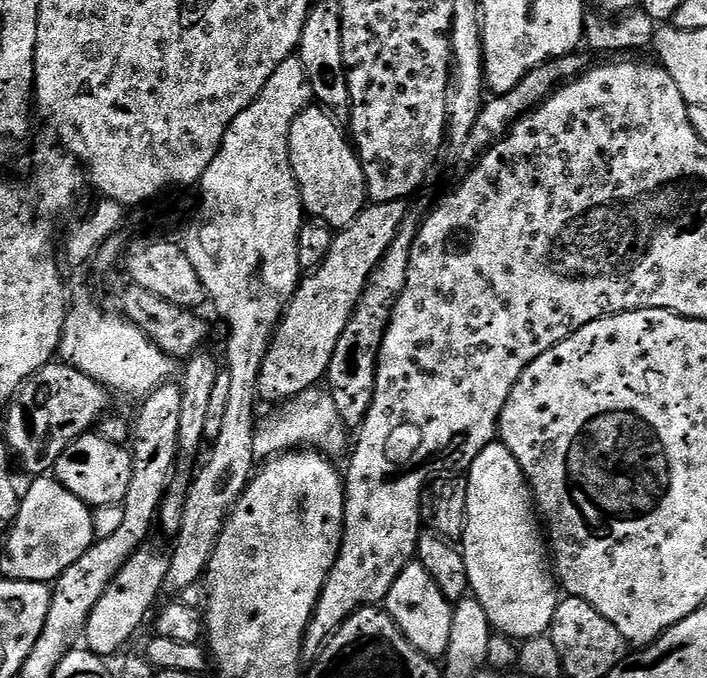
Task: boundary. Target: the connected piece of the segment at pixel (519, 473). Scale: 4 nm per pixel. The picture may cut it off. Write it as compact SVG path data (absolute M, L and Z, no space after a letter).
M493 442L481 450L467 471L468 521L462 537L462 551L471 595L478 602L482 602L482 610L486 610L486 618L490 618L497 633L503 633L516 642L545 635L552 627L554 610L560 604L562 596L550 567L550 548L546 543L546 536L534 507L532 489L524 476L522 466L518 466L514 454L505 444Z

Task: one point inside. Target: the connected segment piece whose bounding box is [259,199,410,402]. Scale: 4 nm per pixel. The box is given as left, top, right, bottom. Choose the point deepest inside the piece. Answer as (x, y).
(299, 356)

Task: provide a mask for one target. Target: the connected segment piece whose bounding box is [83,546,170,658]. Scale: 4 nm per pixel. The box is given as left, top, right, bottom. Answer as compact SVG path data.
M152 547L139 548L125 562L122 570L118 570L110 586L106 586L102 598L98 598L88 624L84 628L83 639L86 641L87 651L94 652L97 656L111 658L115 652L122 651L131 642L132 635L143 626L144 619L148 615L148 619L153 615L157 607L156 599L164 592L164 579L168 573L170 556L167 551L159 552Z

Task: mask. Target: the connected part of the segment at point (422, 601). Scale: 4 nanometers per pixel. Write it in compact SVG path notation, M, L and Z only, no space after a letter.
M419 562L408 564L406 570L398 574L394 586L390 586L390 594L384 599L383 607L392 621L400 627L404 637L422 655L429 658L447 657L453 605L438 588L438 582L434 582L434 578Z

